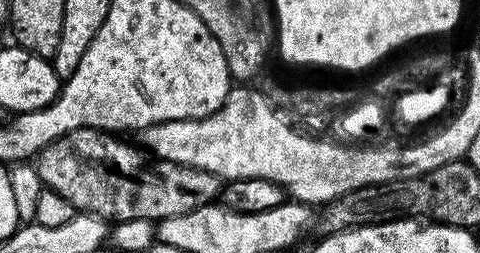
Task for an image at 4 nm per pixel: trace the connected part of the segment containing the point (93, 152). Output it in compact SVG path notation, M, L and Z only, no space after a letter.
M74 129L57 138L39 151L36 158L36 169L43 185L65 196L79 213L96 215L97 218L113 223L134 219L159 222L211 205L219 197L222 190L219 175L193 166L178 165L177 162L154 157L145 151L142 153L116 138L119 137L96 129Z

